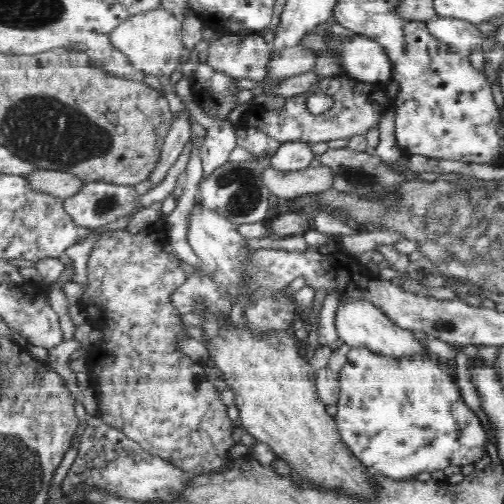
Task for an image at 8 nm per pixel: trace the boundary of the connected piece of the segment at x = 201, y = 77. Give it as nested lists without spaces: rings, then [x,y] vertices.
[[[199,63],[190,79],[193,99],[206,115],[226,120],[231,110],[239,106],[236,94],[240,88],[225,72],[216,70],[208,63]]]

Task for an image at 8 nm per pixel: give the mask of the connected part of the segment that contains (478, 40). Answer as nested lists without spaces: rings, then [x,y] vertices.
[[[437,15],[435,20],[427,24],[430,34],[445,42],[454,52],[468,58],[471,52],[477,47],[485,47],[484,35],[476,25],[444,15]]]

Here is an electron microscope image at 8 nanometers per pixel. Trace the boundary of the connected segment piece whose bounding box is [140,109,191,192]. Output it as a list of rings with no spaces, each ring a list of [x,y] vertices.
[[[185,109],[177,118],[173,118],[172,126],[170,126],[170,130],[164,140],[157,168],[153,171],[153,175],[148,180],[145,180],[145,184],[140,188],[142,192],[152,190],[164,182],[168,171],[185,150],[186,144],[191,140],[190,118],[191,113],[188,109]]]

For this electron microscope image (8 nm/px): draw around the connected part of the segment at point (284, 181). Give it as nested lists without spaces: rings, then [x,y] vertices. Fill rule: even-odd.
[[[324,165],[298,171],[278,171],[270,166],[262,172],[263,185],[280,199],[327,192],[333,189],[335,180],[333,171]]]

